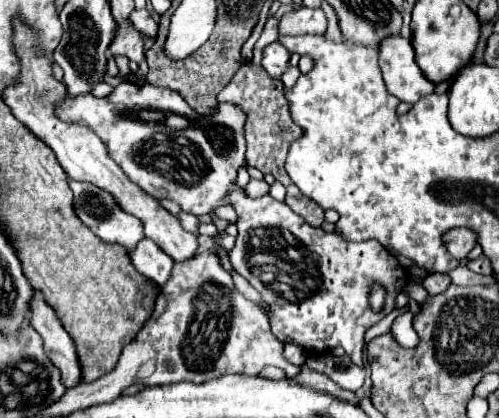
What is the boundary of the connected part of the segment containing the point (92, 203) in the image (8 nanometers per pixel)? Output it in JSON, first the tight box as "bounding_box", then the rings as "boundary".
{"bounding_box":[70,180,144,250],"boundary":[[[70,180],[70,188],[74,192],[74,200],[72,200],[72,206],[74,206],[74,212],[76,216],[98,236],[102,238],[104,242],[116,242],[116,244],[122,244],[124,248],[128,250],[134,250],[134,246],[144,238],[142,234],[142,222],[126,212],[122,212],[122,208],[116,204],[116,200],[106,194],[104,190],[96,188],[94,184],[86,184],[86,182],[76,182],[76,180]]]}

